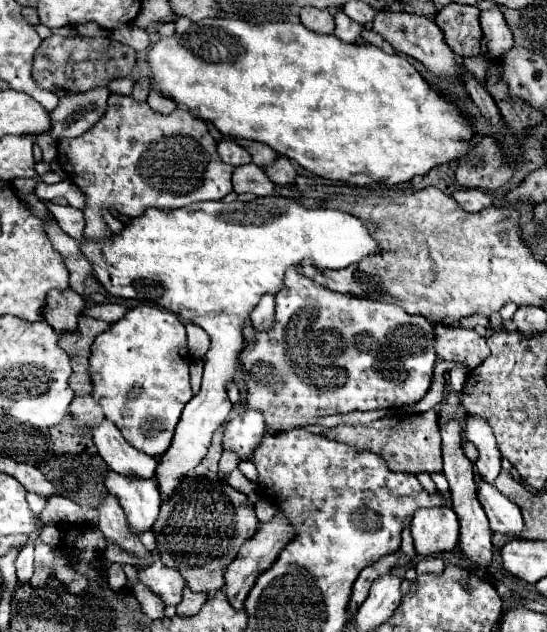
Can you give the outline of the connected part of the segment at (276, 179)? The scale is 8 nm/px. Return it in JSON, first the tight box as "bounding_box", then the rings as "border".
{"bounding_box":[264,155,296,185],"border":[[[282,155],[276,157],[270,165],[266,165],[264,167],[264,173],[268,175],[268,179],[272,183],[278,183],[278,185],[288,185],[296,177],[296,169],[292,167],[290,159],[288,157],[282,157]]]}

